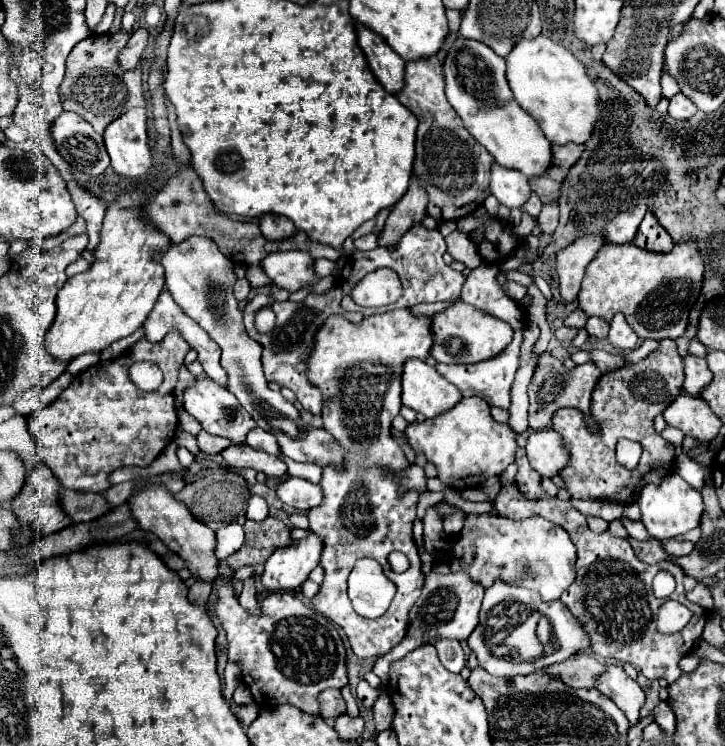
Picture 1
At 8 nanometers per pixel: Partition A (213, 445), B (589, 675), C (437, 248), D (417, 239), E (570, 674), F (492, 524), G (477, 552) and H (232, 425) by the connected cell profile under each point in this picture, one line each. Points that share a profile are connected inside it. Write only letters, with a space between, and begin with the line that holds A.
A
B E
C D
F G
H

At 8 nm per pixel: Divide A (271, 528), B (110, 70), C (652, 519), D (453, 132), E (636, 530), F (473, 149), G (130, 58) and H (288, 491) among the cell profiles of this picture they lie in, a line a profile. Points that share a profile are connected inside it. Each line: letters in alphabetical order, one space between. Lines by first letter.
A
B
C
D F
E
G
H

